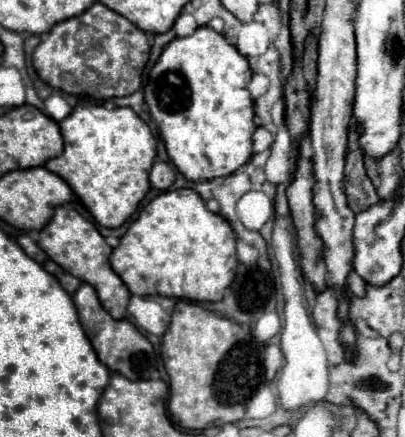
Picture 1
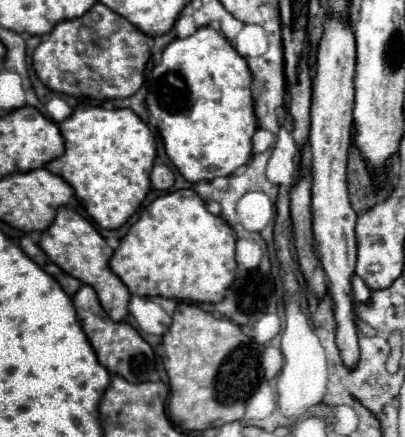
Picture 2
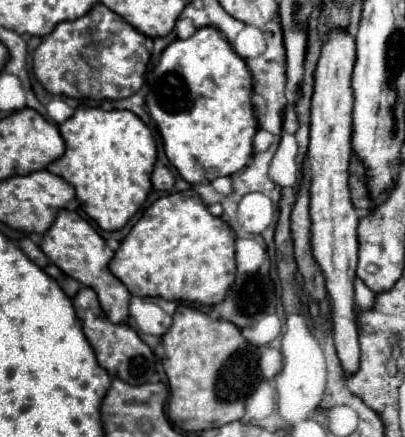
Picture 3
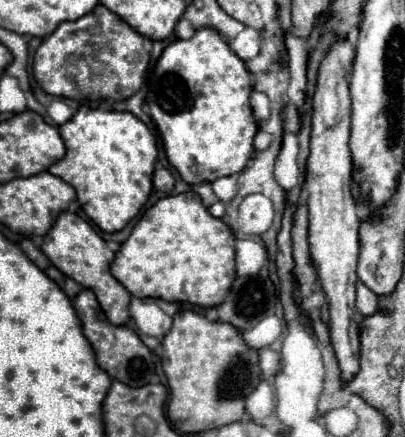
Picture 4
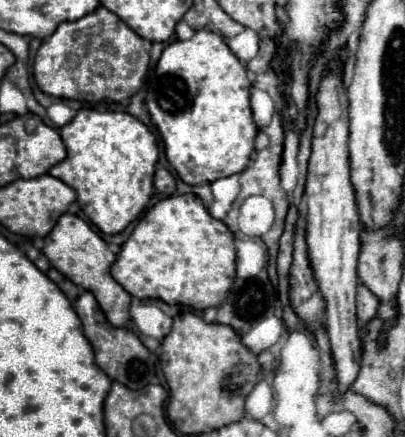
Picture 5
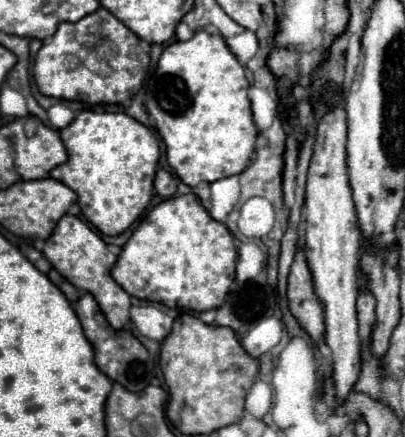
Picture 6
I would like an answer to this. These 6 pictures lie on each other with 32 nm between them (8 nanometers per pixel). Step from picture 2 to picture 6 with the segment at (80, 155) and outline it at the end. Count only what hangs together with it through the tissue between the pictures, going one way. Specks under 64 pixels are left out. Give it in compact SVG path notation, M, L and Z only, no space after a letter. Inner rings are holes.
M80 112L74 122L60 130L68 150L68 162L56 166L50 176L78 194L84 218L106 236L128 230L148 208L154 194L154 174L158 164L158 140L154 134L122 112Z

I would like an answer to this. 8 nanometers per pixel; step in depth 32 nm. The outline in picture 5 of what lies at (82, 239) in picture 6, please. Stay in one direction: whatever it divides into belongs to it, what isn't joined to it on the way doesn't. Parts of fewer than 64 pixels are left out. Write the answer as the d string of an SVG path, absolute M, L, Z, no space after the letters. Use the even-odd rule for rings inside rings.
M62 214L58 224L54 226L54 230L44 238L42 252L46 254L50 264L60 274L64 274L76 286L80 286L96 296L100 308L104 310L108 322L114 328L122 328L130 322L128 308L130 308L132 296L120 284L116 284L116 280L110 276L110 266L114 264L116 256L108 250L106 242L82 218L78 218L74 214Z

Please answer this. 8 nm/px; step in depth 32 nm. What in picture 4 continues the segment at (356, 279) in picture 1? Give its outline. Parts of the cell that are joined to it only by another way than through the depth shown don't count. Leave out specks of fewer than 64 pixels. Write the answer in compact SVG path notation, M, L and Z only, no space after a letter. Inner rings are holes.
M362 282L356 284L356 308L360 318L372 316L378 310L378 296L372 290L368 290Z

